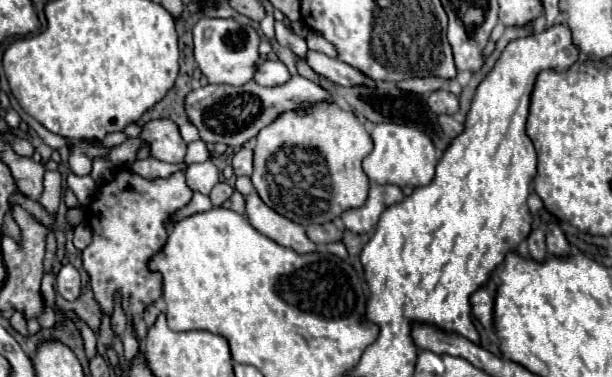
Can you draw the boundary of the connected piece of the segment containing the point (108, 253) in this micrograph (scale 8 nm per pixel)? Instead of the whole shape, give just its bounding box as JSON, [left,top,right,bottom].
[82,169,192,325]

